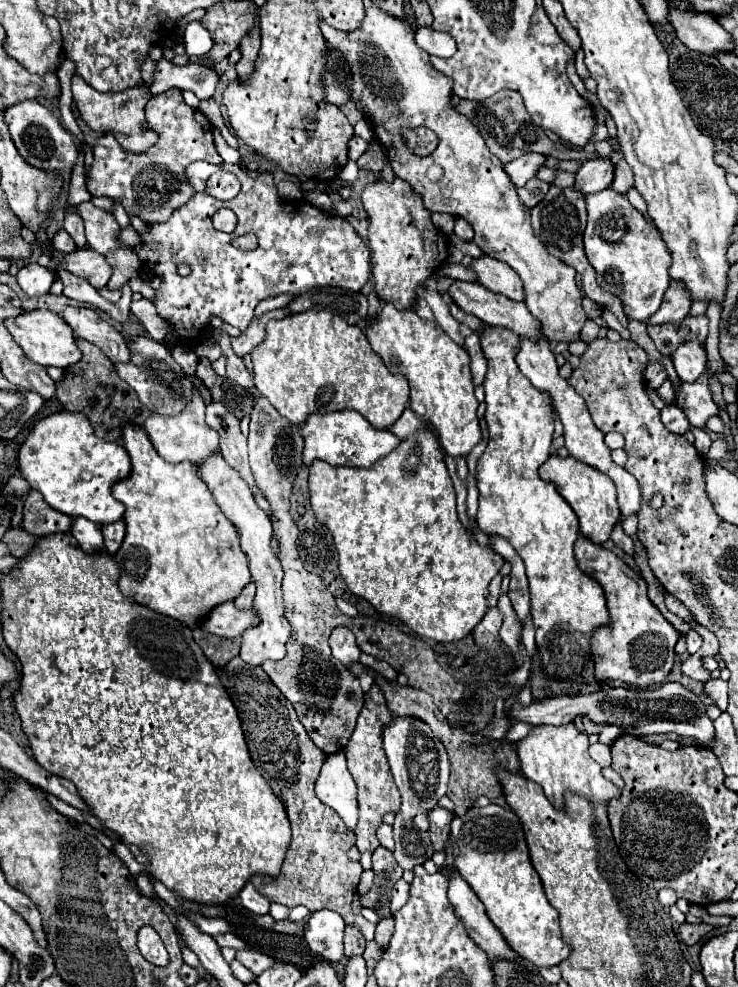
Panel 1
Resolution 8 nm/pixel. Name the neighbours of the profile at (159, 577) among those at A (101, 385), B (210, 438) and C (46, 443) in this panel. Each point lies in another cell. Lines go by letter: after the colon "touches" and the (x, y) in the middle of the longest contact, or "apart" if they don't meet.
A: touches (124, 427)
B: touches (160, 455)
C: touches (122, 479)

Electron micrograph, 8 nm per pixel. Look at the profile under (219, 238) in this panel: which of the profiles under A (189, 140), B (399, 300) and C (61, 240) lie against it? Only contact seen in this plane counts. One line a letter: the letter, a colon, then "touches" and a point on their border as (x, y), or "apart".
A: touches (189, 185)
B: touches (370, 259)
C: apart

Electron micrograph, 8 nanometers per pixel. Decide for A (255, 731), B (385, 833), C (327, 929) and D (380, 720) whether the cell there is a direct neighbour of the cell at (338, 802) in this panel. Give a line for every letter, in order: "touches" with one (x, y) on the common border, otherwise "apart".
A: touches (324, 803)
B: apart
C: apart
D: touches (356, 788)

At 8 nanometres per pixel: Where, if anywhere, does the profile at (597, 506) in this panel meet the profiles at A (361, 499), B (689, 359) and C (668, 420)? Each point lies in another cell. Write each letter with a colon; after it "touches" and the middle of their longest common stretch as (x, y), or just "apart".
A: apart
B: apart
C: apart

